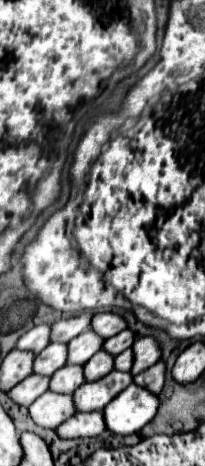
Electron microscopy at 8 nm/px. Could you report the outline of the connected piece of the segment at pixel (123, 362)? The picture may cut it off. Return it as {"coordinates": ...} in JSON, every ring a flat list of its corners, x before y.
{"coordinates":[[124,350,122,354,118,354,114,358,114,370,120,370,120,372,128,372,132,368,132,350]]}

